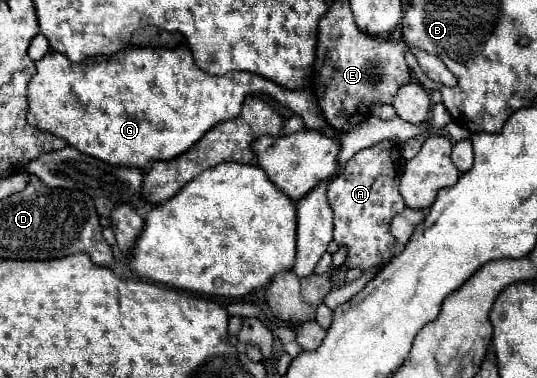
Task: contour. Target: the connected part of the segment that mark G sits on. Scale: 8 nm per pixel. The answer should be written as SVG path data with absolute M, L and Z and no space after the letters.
M129 45L119 53L85 59L81 63L71 63L63 53L49 51L35 65L37 73L31 77L27 87L27 123L41 131L59 135L81 153L107 161L109 165L147 169L151 161L167 161L171 157L177 157L179 153L187 151L195 141L199 141L199 137L203 137L203 133L211 125L237 117L243 99L253 93L267 93L275 97L281 105L301 115L309 129L327 127L327 121L323 119L321 107L311 89L287 91L273 81L251 73L229 73L225 77L211 75L195 65L191 51L183 45L157 49Z

